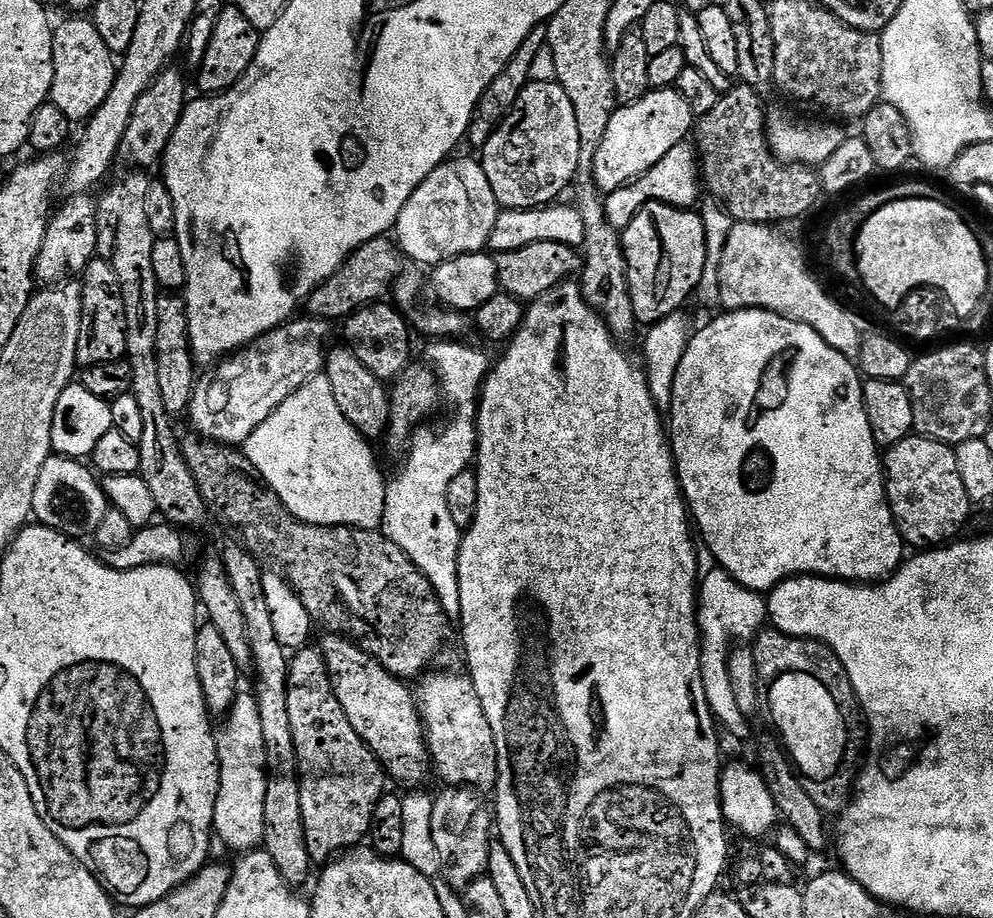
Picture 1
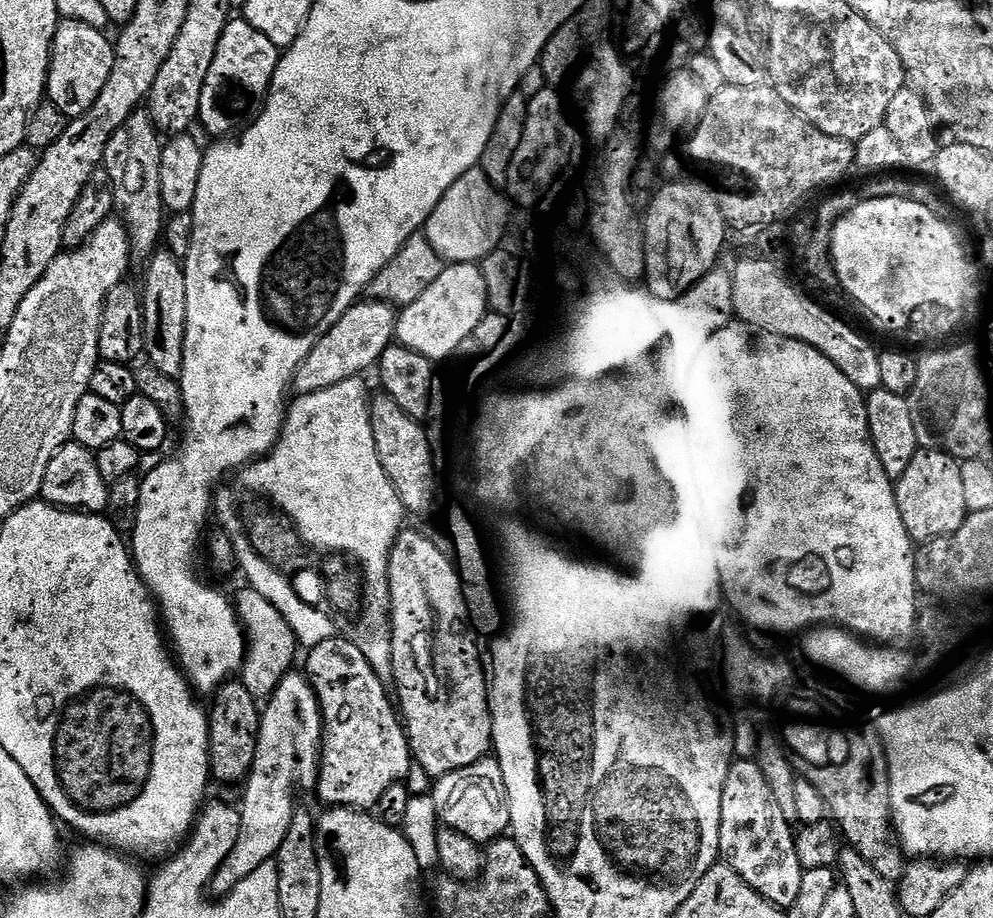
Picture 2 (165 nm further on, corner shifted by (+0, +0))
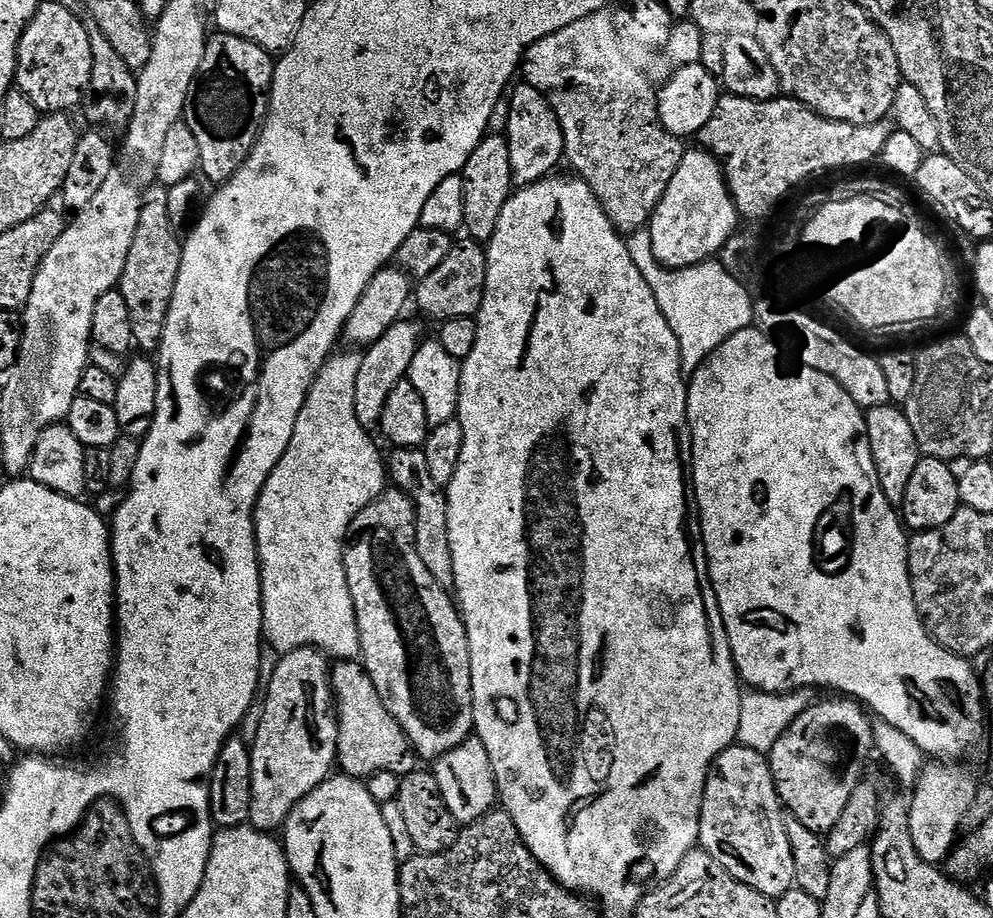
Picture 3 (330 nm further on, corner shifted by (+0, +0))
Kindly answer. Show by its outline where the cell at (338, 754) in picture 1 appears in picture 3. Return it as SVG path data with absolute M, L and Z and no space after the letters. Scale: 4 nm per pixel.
M356 660L333 663L330 683L336 713L336 764L339 771L353 778L367 778L379 772L403 773L409 767L408 759L414 756L412 744L399 722L386 710L363 663Z

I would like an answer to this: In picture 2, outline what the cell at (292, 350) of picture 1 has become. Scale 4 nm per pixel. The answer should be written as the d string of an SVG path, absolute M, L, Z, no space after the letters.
M371 298L365 301L365 304L350 305L332 325L329 323L319 333L321 336L316 341L311 341L310 347L291 373L290 388L292 386L293 393L326 390L326 386L359 377L363 368L371 369L375 365L381 352L393 339L397 313L391 304Z

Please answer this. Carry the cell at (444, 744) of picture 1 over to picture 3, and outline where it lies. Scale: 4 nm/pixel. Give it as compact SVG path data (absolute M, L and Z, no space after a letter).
M385 490L348 527L344 569L360 631L359 659L370 674L386 710L407 734L413 753L435 762L464 743L474 732L470 646L463 619L456 614L440 616L430 574L425 568L416 566L420 559L414 546L415 525L416 515L407 494L399 490Z

